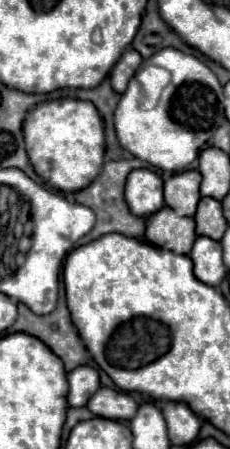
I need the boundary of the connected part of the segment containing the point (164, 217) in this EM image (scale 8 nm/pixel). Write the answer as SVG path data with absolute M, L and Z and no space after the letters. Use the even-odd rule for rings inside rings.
M167 206L149 218L145 238L161 248L167 248L175 254L189 254L197 234L195 220L181 218Z

